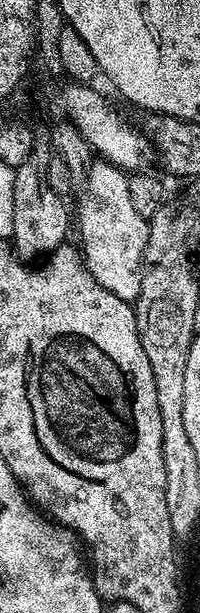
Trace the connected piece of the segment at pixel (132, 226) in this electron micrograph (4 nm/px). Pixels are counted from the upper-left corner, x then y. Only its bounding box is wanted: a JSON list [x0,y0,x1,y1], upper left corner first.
[75,161,149,303]

